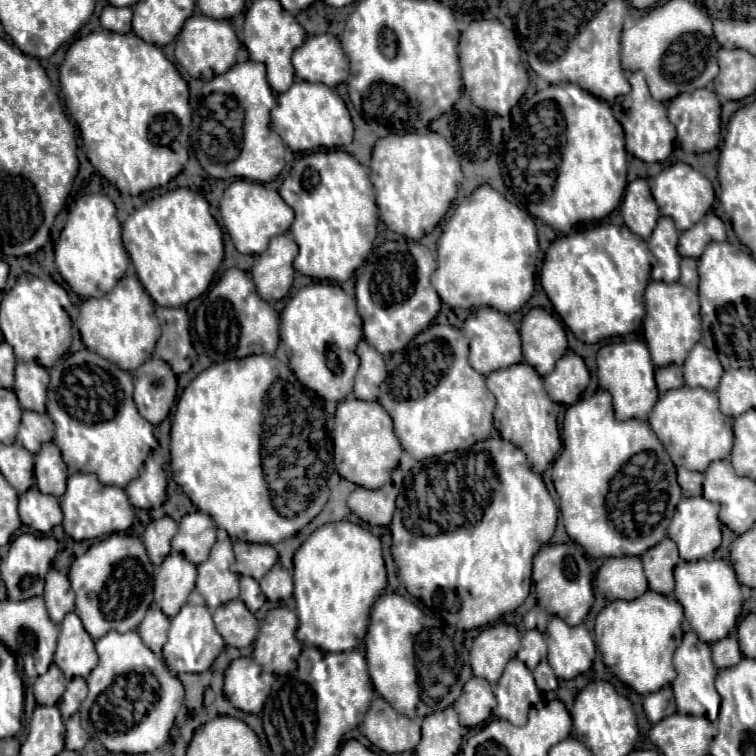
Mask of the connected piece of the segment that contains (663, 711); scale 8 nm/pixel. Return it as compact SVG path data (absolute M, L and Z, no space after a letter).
M663 687L655 693L649 693L643 701L643 709L645 709L649 723L659 723L661 719L665 719L665 715L673 715L675 713L675 697L673 697L671 687Z

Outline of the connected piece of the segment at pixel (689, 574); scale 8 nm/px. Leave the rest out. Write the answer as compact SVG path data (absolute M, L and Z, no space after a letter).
M703 559L695 563L679 561L675 567L675 599L685 611L685 621L705 643L715 643L729 635L735 629L743 607L741 585L733 567L723 559Z

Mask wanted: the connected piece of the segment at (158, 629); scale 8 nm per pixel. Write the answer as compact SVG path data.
M151 605L145 619L137 627L137 633L141 635L143 643L155 655L161 655L161 649L163 649L165 639L167 639L167 631L169 631L169 617L157 605Z

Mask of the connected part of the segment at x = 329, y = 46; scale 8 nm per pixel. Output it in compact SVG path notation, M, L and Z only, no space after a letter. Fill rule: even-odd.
M335 35L309 37L293 53L295 77L311 83L337 87L349 77L349 59Z

